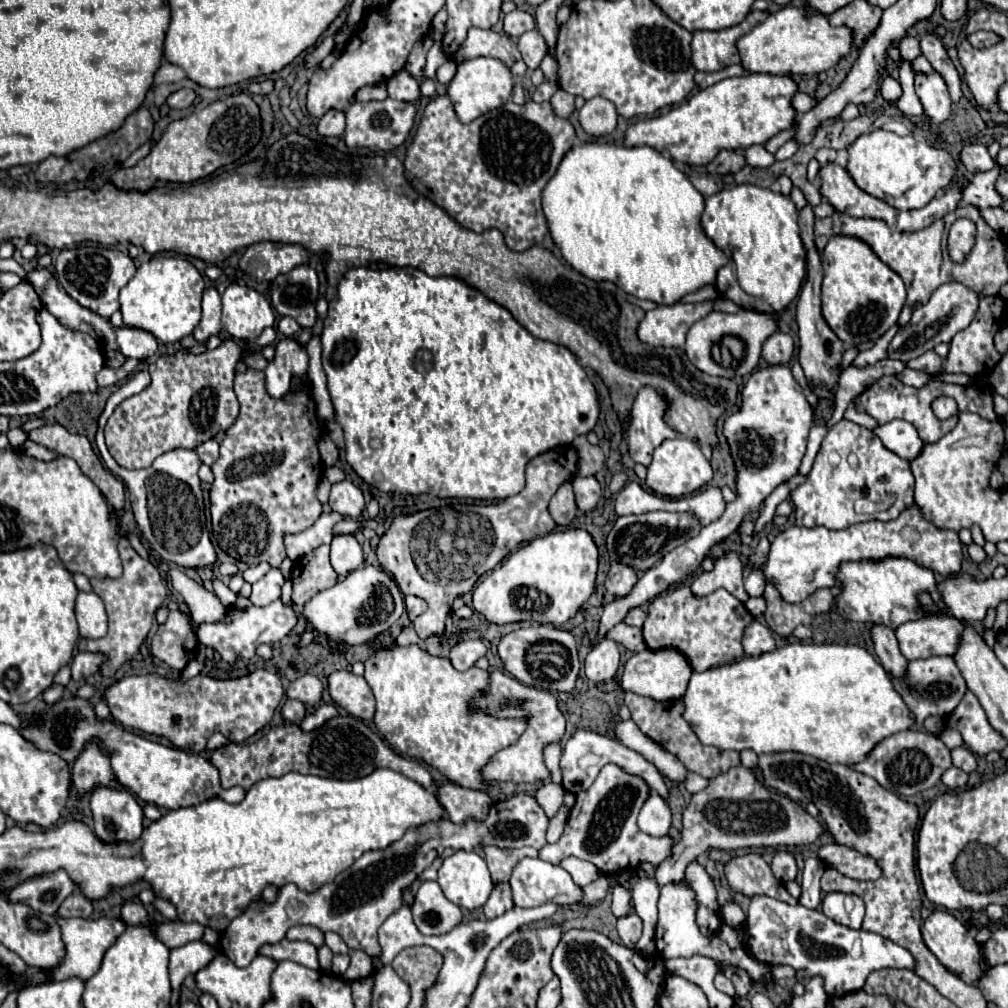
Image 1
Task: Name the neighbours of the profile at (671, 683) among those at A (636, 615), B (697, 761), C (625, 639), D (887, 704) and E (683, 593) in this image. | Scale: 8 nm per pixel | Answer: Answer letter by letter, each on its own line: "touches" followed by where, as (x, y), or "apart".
A: apart
B: touches (651, 697)
C: touches (640, 650)
D: touches (687, 684)
E: touches (677, 650)

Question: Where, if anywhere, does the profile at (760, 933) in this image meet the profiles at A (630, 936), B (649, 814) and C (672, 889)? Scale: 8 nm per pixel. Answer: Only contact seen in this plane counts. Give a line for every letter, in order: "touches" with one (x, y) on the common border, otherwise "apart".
A: apart
B: apart
C: touches (757, 958)

